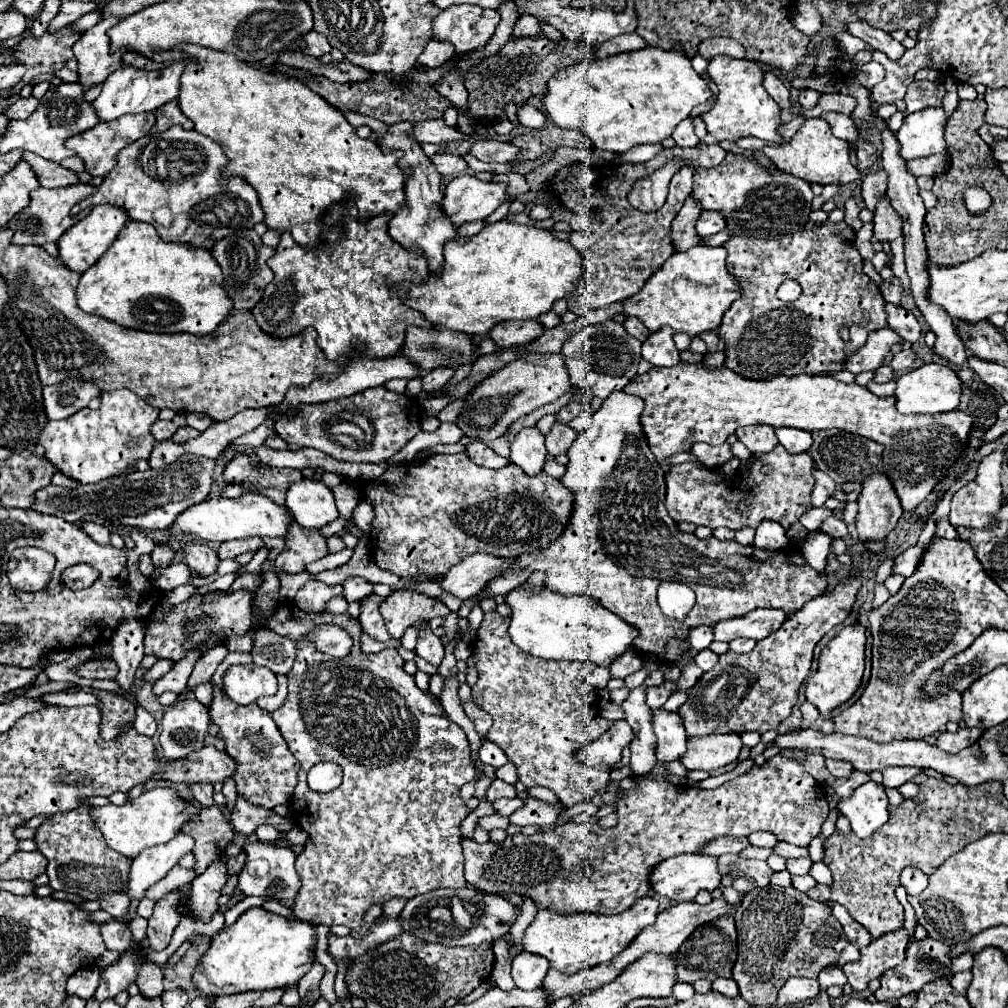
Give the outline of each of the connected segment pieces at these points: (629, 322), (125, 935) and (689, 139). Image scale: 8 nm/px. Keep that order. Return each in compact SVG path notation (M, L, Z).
M626 318L624 328L626 328L626 332L628 332L630 336L638 338L640 342L644 342L644 340L650 336L650 330L648 330L642 322L638 322L638 320L634 320L634 318Z
M108 920L102 924L102 930L100 930L102 938L104 938L104 944L108 950L116 950L116 952L126 952L130 948L130 930L126 924L118 922L118 920Z
M692 118L682 120L682 122L676 126L676 130L674 130L672 138L676 140L676 144L678 144L678 146L696 146L696 144L700 142L700 140L698 140L698 136L694 134Z

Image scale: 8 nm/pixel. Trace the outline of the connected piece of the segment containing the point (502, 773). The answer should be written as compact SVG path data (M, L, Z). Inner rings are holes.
M508 762L504 766L495 770L496 777L511 785L518 781L517 770L514 764Z

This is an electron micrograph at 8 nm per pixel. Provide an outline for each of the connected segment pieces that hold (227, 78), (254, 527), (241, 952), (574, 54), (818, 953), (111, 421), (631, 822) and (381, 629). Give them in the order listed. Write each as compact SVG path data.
M182 46L180 50L188 54L184 60L186 68L180 76L180 110L194 122L196 132L222 146L228 158L228 164L222 168L222 176L240 176L258 192L268 228L290 232L300 246L314 248L318 242L336 242L342 236L340 226L328 228L322 224L322 214L344 198L352 196L356 200L362 218L396 212L404 204L402 180L406 178L406 172L394 168L394 160L398 160L398 156L386 156L374 140L358 138L344 114L330 108L322 96L310 92L310 88L306 88L306 84L298 78L282 72L262 72L226 52L214 52L210 48Z
M250 492L240 498L210 498L196 506L186 508L168 528L168 544L172 540L206 540L206 542L226 542L246 536L284 536L288 524L294 518L286 506L274 504L270 498Z
M250 908L246 910L232 926L220 930L206 954L200 958L200 964L194 974L194 984L204 996L222 996L222 994L240 994L248 990L270 990L270 988L284 988L286 984L296 984L314 962L316 950L316 926L306 924L302 920L290 920L278 914L272 914L264 908Z
M548 38L510 40L496 56L478 62L478 66L464 76L464 84L470 92L468 98L470 116L474 118L474 122L488 122L488 120L494 122L496 118L504 118L502 108L506 106L506 102L520 104L528 98L544 96L546 82L550 80L552 74L592 58L594 58L594 50L582 42L570 42L570 40L552 42Z
M768 884L766 888L750 890L742 898L742 904L740 904L734 920L736 920L736 928L738 928L738 958L732 968L732 978L736 980L736 984L740 988L740 996L752 1006L774 1006L780 988L792 976L818 978L822 968L838 962L842 948L848 944L848 938L846 938L840 922L834 918L830 906L810 900L804 892L800 892L792 886L782 888L782 886Z
M120 388L102 394L98 410L84 408L64 420L52 420L42 432L40 444L46 448L46 458L68 478L80 484L96 484L106 478L114 478L134 466L138 460L148 460L156 438L152 436L152 424L158 422L160 410L146 404L134 392Z
M774 756L762 768L754 766L746 774L740 774L714 790L672 786L662 776L652 774L636 778L634 782L636 786L632 790L624 790L624 796L618 800L620 822L616 828L604 830L594 824L560 824L554 826L552 832L536 832L532 836L520 832L514 836L506 836L506 840L500 844L492 840L476 844L474 840L464 838L462 846L466 856L466 882L478 892L500 894L504 898L508 898L510 894L520 894L522 898L534 900L538 908L548 908L558 914L618 914L630 908L638 898L650 894L650 884L646 884L646 876L650 876L650 868L658 864L658 860L698 852L702 844L718 836L748 836L758 830L772 832L778 842L808 847L812 839L819 835L828 816L824 786L820 786L798 762L786 760L782 756Z
M370 594L370 596L360 600L360 624L362 624L362 630L368 636L372 636L374 640L384 642L384 640L390 640L392 636L388 634L386 624L380 616L380 610L378 610L380 602L382 602L382 598L376 596L376 594Z

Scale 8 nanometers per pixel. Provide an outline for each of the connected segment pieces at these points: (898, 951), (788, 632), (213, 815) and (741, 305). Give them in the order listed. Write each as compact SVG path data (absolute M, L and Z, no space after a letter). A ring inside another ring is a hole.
M890 932L882 940L874 940L868 948L862 948L862 958L854 964L844 964L842 970L848 976L852 990L866 990L868 982L882 976L886 970L896 968L904 962L904 952L908 946L908 932Z
M858 574L848 576L828 594L810 600L804 604L804 608L790 614L782 628L756 642L752 652L722 654L720 662L710 672L704 672L702 680L688 690L688 700L678 710L678 714L684 718L686 734L706 736L744 730L764 734L768 730L776 730L776 726L790 716L792 706L798 700L798 690L810 674L814 646L826 632L830 632L850 614L860 586L862 578Z
M218 806L202 808L194 820L190 820L182 826L182 832L192 836L196 842L194 850L192 850L194 858L196 858L196 864L194 864L196 876L200 876L208 868L208 864L210 864L210 860L214 860L214 856L218 856L216 844L222 844L222 848L224 848L228 842L232 842L232 834L234 834Z
M824 222L820 228L798 230L782 238L750 238L750 236L732 236L722 246L728 252L726 266L728 272L736 278L740 286L740 298L726 310L718 336L724 340L726 362L724 366L732 372L752 378L752 380L770 380L776 376L826 376L844 370L844 360L850 358L858 348L866 344L866 338L872 330L886 326L884 298L880 288L862 272L862 256L852 244L854 230L846 222ZM784 280L796 280L802 286L802 294L796 302L782 302L776 298L776 290ZM848 326L852 330L850 342L840 340L838 330Z

